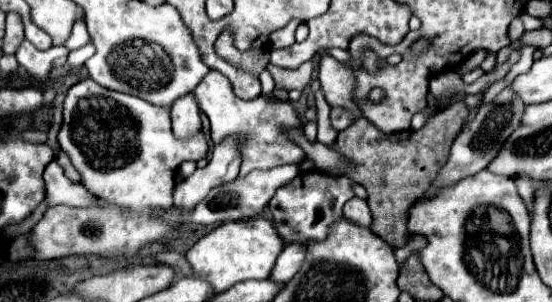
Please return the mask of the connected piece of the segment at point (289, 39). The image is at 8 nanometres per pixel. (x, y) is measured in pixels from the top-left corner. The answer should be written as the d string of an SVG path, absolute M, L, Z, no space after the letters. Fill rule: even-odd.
M293 19L289 21L285 27L277 29L273 35L271 35L271 47L277 49L277 47L289 47L295 43L295 29L297 25L301 25L303 21L301 19Z

